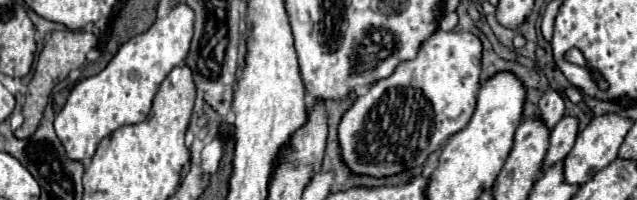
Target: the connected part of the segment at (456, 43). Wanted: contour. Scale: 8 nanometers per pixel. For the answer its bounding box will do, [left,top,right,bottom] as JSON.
[338,29,482,177]

